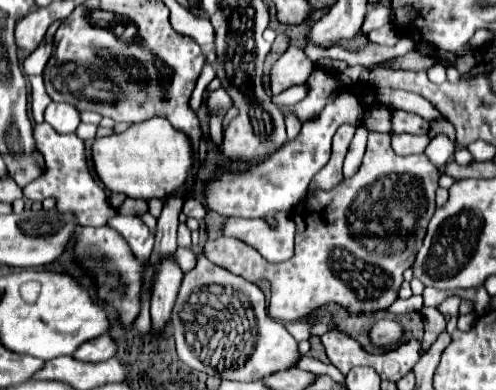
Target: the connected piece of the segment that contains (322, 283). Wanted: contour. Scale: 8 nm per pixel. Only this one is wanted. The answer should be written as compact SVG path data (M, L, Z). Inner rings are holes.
M369 133L367 151L357 175L343 179L333 191L313 193L292 212L296 236L294 254L289 261L269 263L259 257L255 249L231 237L209 241L205 255L217 265L229 269L235 275L241 275L251 283L267 279L271 286L268 313L279 321L297 321L327 303L337 303L349 313L381 311L397 299L399 287L403 283L403 273L413 265L415 253L419 251L419 245L427 231L427 223L435 213L435 191L439 177L441 171L427 159L427 155L399 157L391 149L389 133Z

